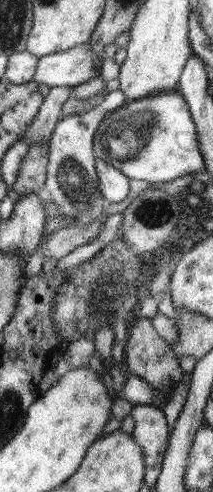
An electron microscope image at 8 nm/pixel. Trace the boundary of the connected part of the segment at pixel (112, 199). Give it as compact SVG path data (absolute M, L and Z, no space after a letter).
M96 160L96 172L99 179L99 190L107 205L120 203L130 193L129 178L122 175L118 169L104 161Z

